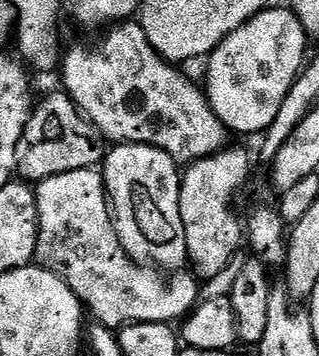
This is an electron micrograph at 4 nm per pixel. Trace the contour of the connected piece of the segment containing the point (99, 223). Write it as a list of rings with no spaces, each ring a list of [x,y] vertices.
[[[97,169],[73,170],[64,172],[60,176],[45,178],[37,183],[36,193],[38,196],[38,239],[34,257],[37,265],[60,276],[60,280],[64,280],[64,284],[68,284],[68,288],[72,288],[74,295],[82,301],[85,313],[89,317],[91,314],[97,325],[117,332],[123,326],[130,326],[134,322],[174,324],[185,319],[198,305],[200,282],[193,273],[178,272],[171,277],[174,278],[171,282],[165,282],[161,278],[163,275],[157,269],[147,268],[130,259],[128,252],[124,250],[124,244],[120,244],[120,236],[116,236],[112,211],[106,196],[106,186]]]

